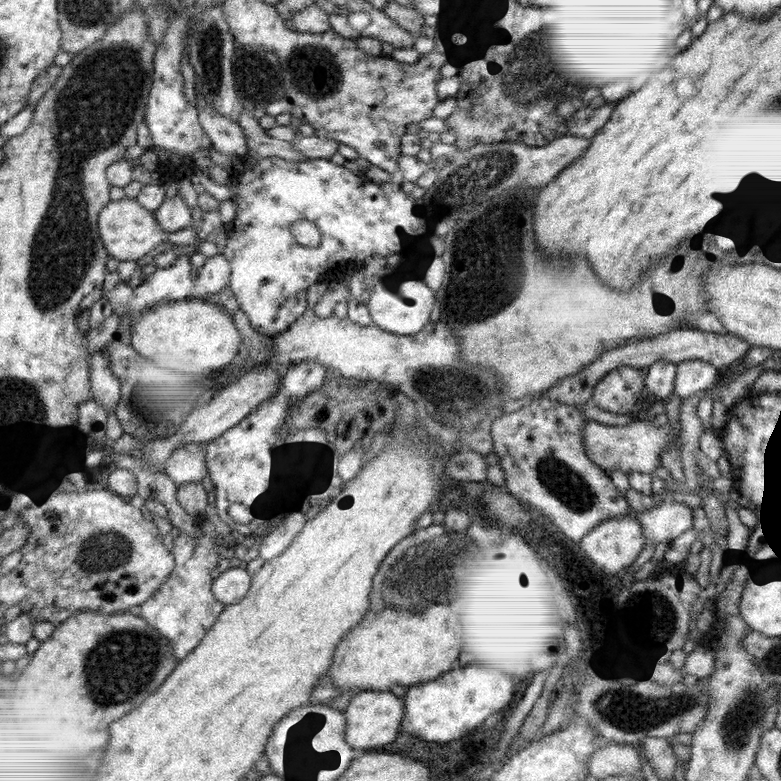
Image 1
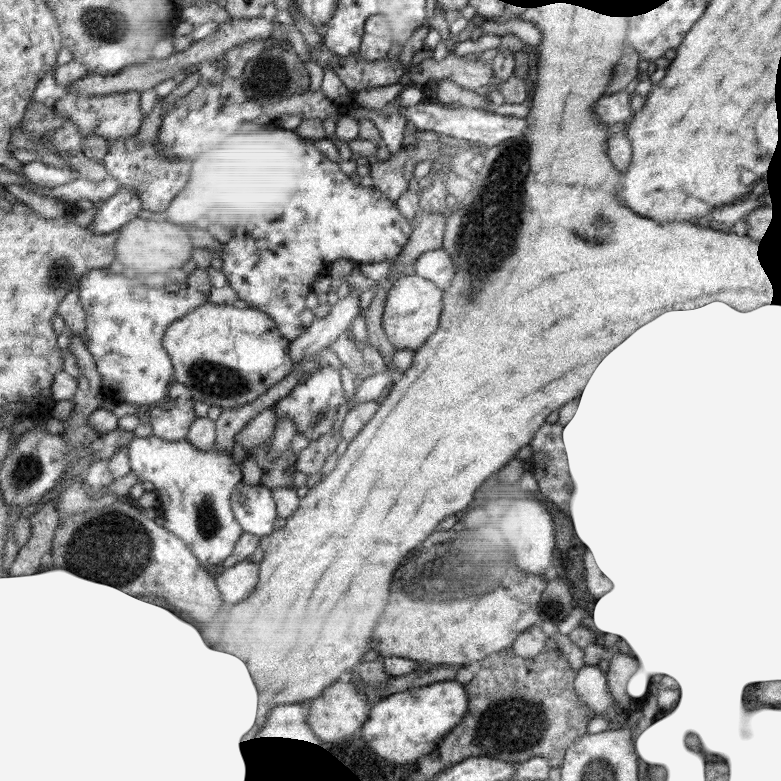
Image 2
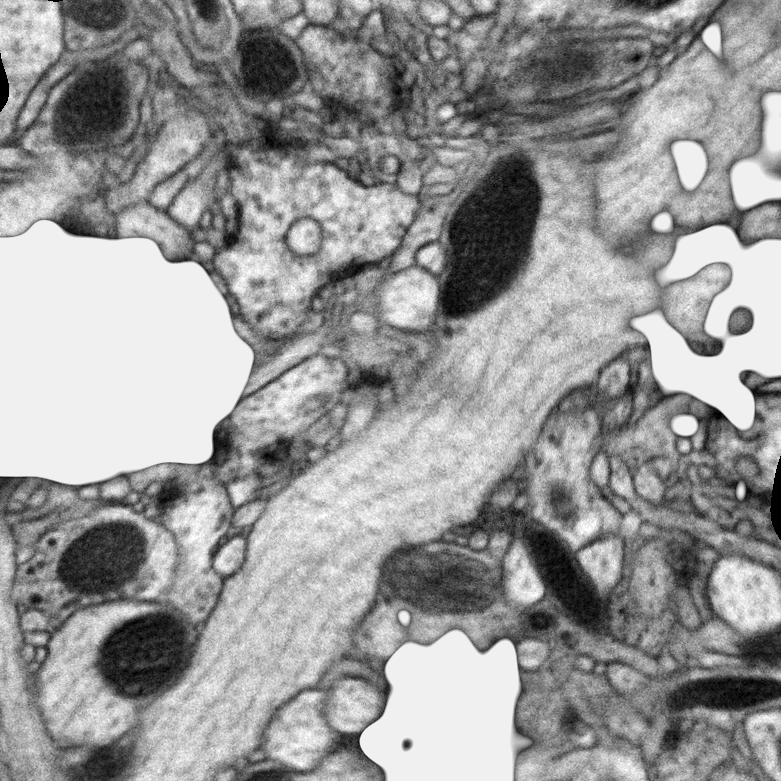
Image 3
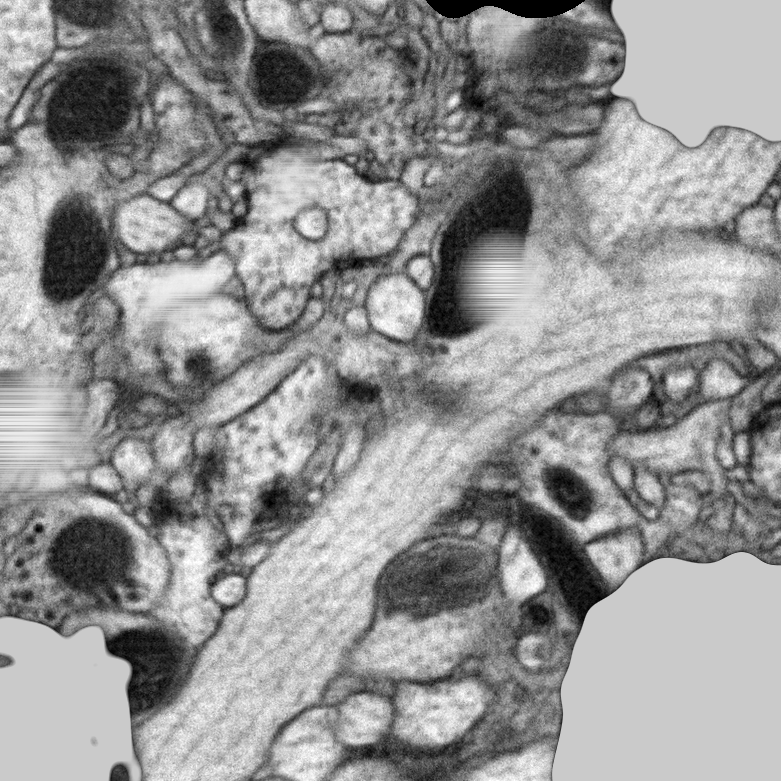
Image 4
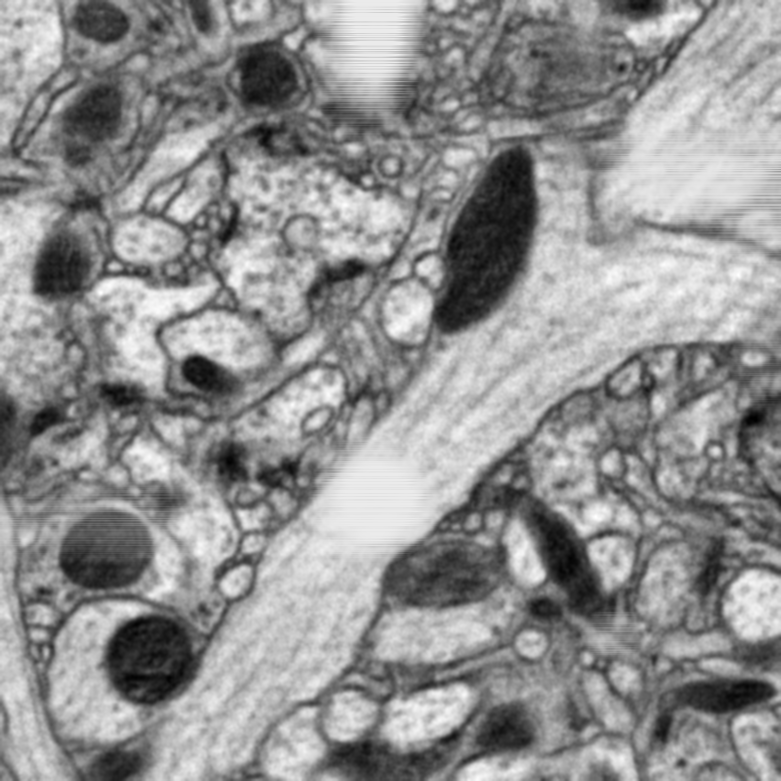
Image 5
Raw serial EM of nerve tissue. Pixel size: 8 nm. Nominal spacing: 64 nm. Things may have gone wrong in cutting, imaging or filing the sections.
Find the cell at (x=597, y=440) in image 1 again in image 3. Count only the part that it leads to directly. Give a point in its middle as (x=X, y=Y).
(x=658, y=430)

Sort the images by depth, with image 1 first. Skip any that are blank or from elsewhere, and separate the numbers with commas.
1, 4, 3, 5, 2

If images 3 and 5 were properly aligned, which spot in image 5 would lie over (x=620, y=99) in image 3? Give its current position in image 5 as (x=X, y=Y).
(x=608, y=106)

